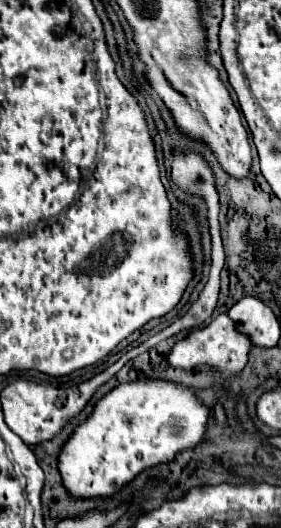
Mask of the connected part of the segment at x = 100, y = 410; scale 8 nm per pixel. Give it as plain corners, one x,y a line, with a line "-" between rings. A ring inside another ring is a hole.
137,380
119,384
101,398
93,414
81,424
59,454
59,472
65,488
77,498
113,496
143,468
169,462
185,448
201,442
209,408
189,388
167,380

